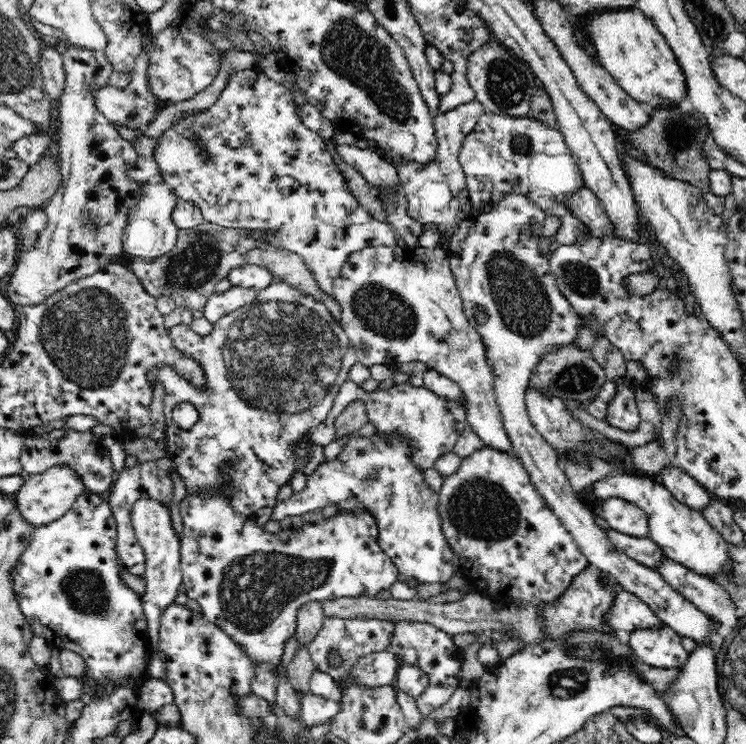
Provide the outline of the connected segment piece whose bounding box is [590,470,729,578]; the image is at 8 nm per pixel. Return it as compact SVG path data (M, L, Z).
M620 470L614 476L605 476L594 482L590 496L604 500L620 497L640 508L648 519L648 537L660 547L664 556L708 578L712 578L716 572L728 572L729 543L702 517L701 512L682 504L663 484L656 484L648 476L636 474L632 470Z

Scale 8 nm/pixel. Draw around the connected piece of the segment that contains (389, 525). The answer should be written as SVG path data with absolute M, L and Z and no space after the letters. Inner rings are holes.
M376 432L370 437L356 435L345 444L341 452L334 460L320 463L311 475L306 478L306 485L300 492L295 492L289 499L280 501L273 507L272 520L286 519L288 516L302 516L316 509L324 509L327 506L338 507L340 512L365 508L376 517L378 522L378 536L380 547L384 553L394 561L400 573L407 577L415 578L420 583L444 583L448 582L456 572L452 569L453 550L445 539L441 530L441 522L438 515L439 493L434 492L424 482L422 468L411 462L411 450L409 440L404 436L395 435L392 440L384 439ZM368 479L373 479L372 484Z

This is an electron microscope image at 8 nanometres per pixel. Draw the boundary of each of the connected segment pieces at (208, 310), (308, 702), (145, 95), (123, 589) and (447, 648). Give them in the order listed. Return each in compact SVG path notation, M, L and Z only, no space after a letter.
M231 286L227 292L214 293L208 298L203 316L212 324L216 324L221 316L252 303L256 300L256 296L257 292L254 289Z
M297 692L297 694L301 703L302 718L306 722L307 728L326 724L337 715L340 715L340 712L343 712L341 702L336 702L311 692L306 692L306 694Z
M152 43L141 49L140 54L135 60L139 67L133 72L131 82L126 88L116 88L110 84L103 88L96 88L96 109L98 109L100 113L104 113L104 116L106 116L111 123L144 131L144 129L150 126L151 122L155 119L156 110L158 110L159 107L156 104L156 99L153 98L152 93L149 91L147 79L150 51L152 49Z
M85 490L64 516L34 529L32 542L12 572L12 589L34 636L58 646L60 651L70 649L77 652L85 660L86 677L94 679L98 685L96 692L82 698L87 701L114 690L116 681L137 681L140 677L144 679L144 676L148 676L151 644L141 597L122 582L116 545L117 524L108 500Z
M411 620L396 622L388 651L393 652L397 658L400 658L401 662L416 665L428 675L427 687L419 697L415 698L418 709L423 716L427 716L434 709L447 704L450 696L454 694L454 690L460 686L463 680L461 674L463 652L454 645L451 635L442 629L437 629L433 624L412 622Z

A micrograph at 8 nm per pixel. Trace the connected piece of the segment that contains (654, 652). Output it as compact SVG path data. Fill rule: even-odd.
M664 623L659 628L638 628L630 634L630 648L638 662L650 667L680 668L688 658L682 637Z

